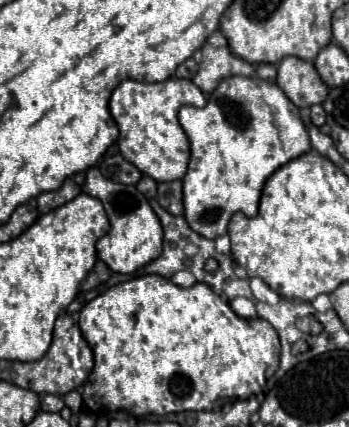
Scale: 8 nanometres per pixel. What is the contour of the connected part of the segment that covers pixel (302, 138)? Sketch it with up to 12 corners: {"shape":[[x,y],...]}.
{"shape":[[228,76],[190,140],[184,218],[208,240],[254,218],[268,176],[312,148],[298,106]]}

